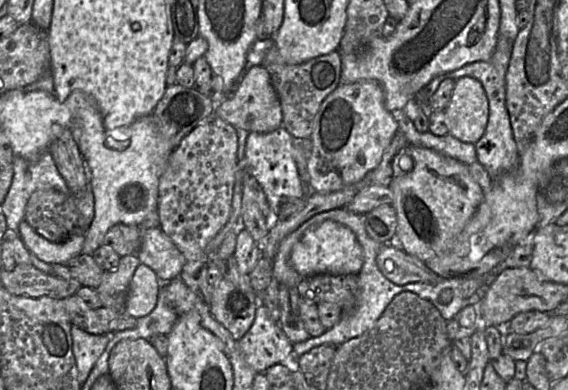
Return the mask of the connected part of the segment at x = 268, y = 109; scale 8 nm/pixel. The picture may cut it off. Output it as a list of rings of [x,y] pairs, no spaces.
[[[253,66],[241,76],[232,93],[216,103],[214,114],[236,129],[248,132],[269,133],[283,124],[281,104],[268,71],[262,66]]]

